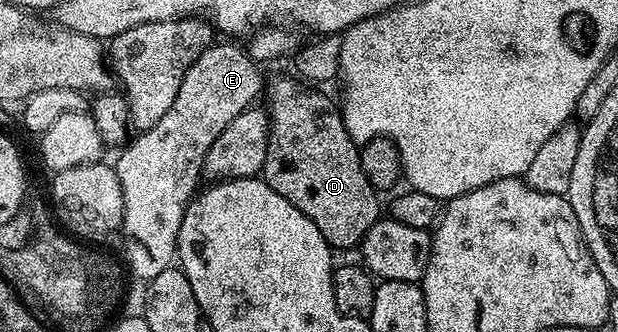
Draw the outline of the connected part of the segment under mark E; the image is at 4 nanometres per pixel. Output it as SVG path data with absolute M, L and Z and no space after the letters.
M211 44L200 59L188 67L172 107L164 111L164 119L151 129L141 130L119 152L123 153L118 161L113 162L120 191L124 191L120 233L126 236L125 264L142 283L175 264L180 223L186 206L199 188L198 176L203 176L208 147L216 143L216 135L220 135L236 115L257 102L254 100L264 89L259 62L251 58L242 45L218 44Z

